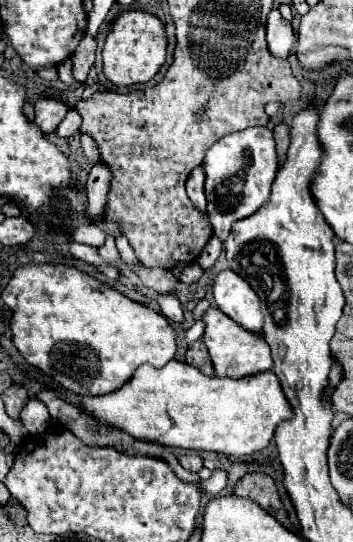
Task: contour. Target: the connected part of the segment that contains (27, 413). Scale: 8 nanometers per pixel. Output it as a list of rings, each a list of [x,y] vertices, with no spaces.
[[[31,399],[25,403],[25,407],[21,409],[21,423],[25,425],[25,429],[31,435],[41,435],[49,429],[51,425],[51,415],[49,409],[43,401],[39,399]]]

